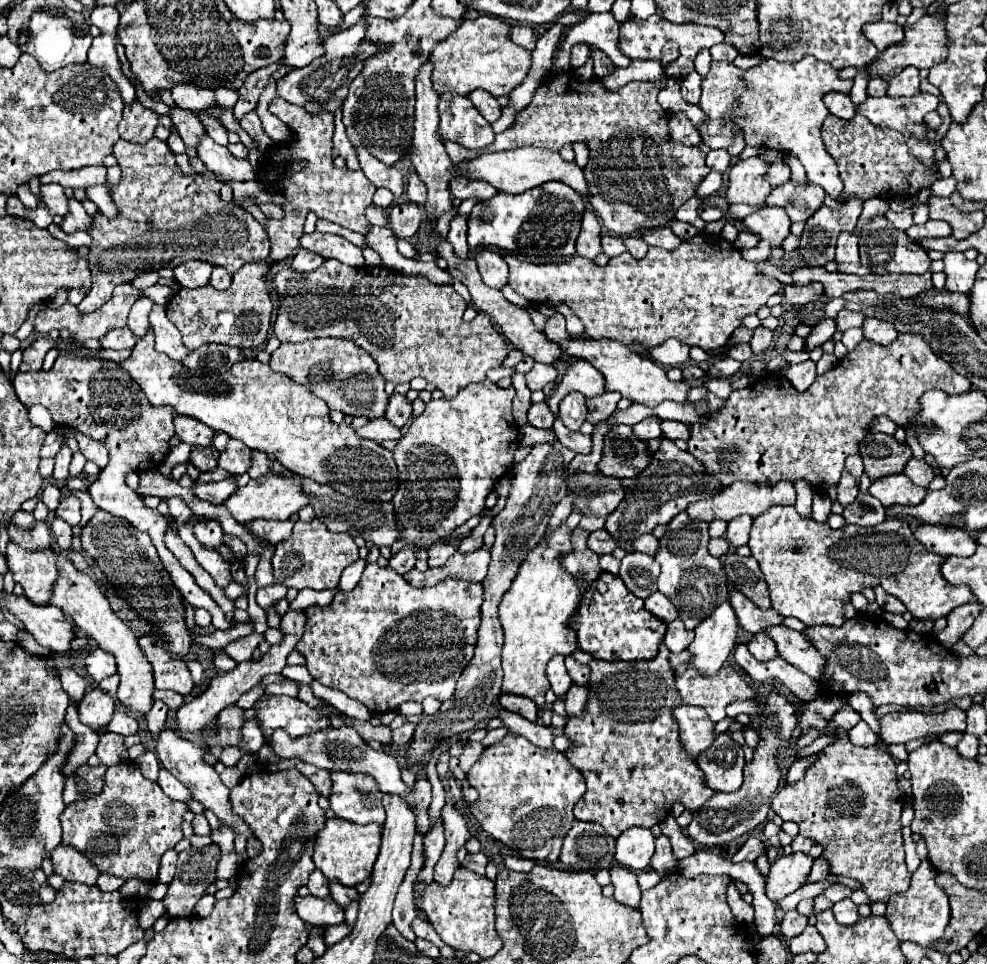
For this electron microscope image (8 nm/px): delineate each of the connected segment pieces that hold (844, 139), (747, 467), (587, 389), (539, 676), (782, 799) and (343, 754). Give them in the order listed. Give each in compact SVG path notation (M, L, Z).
M857 114L851 120L841 120L837 116L827 116L823 122L823 142L827 146L827 152L833 156L839 168L839 176L845 184L841 198L847 200L851 196L857 196L859 200L867 200L873 196L881 196L885 200L893 200L895 196L905 196L913 198L917 196L923 188L929 188L937 180L937 164L945 158L945 150L941 144L937 144L937 128L925 126L927 142L933 146L935 152L935 164L923 166L919 158L915 158L909 152L909 144L903 134L897 134L893 128L877 128L873 126L865 116Z
M899 334L897 340L895 340L893 344L889 344L889 346L873 344L871 340L863 338L863 340L857 344L857 348L851 350L843 360L839 360L839 364L837 364L833 370L829 370L829 372L823 374L823 376L817 376L815 382L813 382L805 392L795 390L793 384L791 384L783 374L779 374L779 372L767 372L767 374L763 374L761 378L753 380L747 388L743 388L743 390L733 390L733 392L729 394L725 406L723 406L721 410L717 410L713 416L709 416L707 422L689 426L691 438L687 440L687 446L689 446L687 452L689 452L693 458L697 458L697 460L705 466L705 472L711 474L711 476L715 476L715 478L721 482L721 486L729 486L729 484L733 484L733 482L737 482L737 480L751 482L751 484L773 484L773 482L781 482L781 480L789 480L789 482L807 480L813 488L825 490L825 492L827 492L829 488L837 486L837 482L839 482L839 478L841 478L841 472L845 470L845 466L843 466L843 464L845 464L845 458L851 456L851 454L857 454L857 446L859 446L859 442L865 438L865 434L869 432L869 426L871 426L871 420L873 420L873 418L877 418L877 416L887 416L887 418L891 418L897 426L905 426L905 422L909 422L909 418L913 418L913 414L917 414L919 396L921 396L923 392L927 392L927 390L943 390L943 392L947 392L947 394L963 394L963 392L967 392L969 388L971 388L971 382L969 382L965 376L957 374L945 360L941 360L941 358L931 350L929 342L927 342L921 334Z
M577 360L575 364L571 364L567 374L563 376L563 380L555 386L551 398L547 398L547 404L549 404L549 408L553 410L555 416L557 416L557 404L565 398L567 392L573 392L573 390L587 394L587 398L599 396L599 394L605 392L605 378L587 360Z
M565 524L547 534L547 540L541 540L537 548L529 552L529 558L521 564L517 578L499 604L499 620L505 630L503 692L527 696L539 708L545 706L545 694L551 688L545 674L549 658L553 654L569 656L577 648L577 632L571 630L569 622L577 614L581 592L575 586L575 580L565 574L559 564L559 554L565 554L571 548L569 538L571 530Z
M837 732L837 740L823 748L817 762L805 772L803 780L781 788L773 798L773 812L783 820L793 820L799 824L799 834L815 840L823 846L821 858L829 862L831 874L849 876L859 880L871 902L887 902L893 894L905 892L911 882L911 872L905 866L903 836L901 836L901 810L903 798L899 792L899 778L895 774L895 760L889 752L879 746L861 748L845 738L845 732Z
M341 726L341 728L323 728L323 730L315 730L313 734L307 736L299 736L299 738L291 738L285 730L277 728L271 734L271 740L267 742L269 748L273 748L277 752L277 756L281 758L297 758L305 764L313 764L325 770L341 770L341 772L363 772L369 774L377 780L381 792L391 792L391 794L399 794L401 798L405 798L405 802L415 810L417 816L417 830L421 830L423 834L429 830L429 814L427 808L431 804L431 784L427 778L417 778L417 784L413 788L407 788L401 782L401 774L399 774L399 764L395 758L391 758L385 750L373 750L359 734L355 728L351 726Z

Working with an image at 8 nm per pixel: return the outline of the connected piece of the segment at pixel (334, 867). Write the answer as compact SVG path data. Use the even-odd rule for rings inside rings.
M341 818L327 820L325 830L317 834L315 868L321 870L329 882L335 878L339 884L347 888L355 888L357 884L361 884L371 876L373 862L377 860L377 854L379 854L379 844L381 844L381 826L377 824L357 826Z

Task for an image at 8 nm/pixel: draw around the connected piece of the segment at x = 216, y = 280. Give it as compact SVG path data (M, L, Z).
M215 266L213 274L211 274L211 284L213 284L217 290L225 290L225 288L229 288L229 284L231 284L231 274L229 274L223 266Z

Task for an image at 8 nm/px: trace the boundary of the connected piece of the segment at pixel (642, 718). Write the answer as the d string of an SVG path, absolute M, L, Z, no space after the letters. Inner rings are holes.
M661 644L655 660L649 662L607 662L591 660L591 682L589 682L589 706L585 718L569 718L563 734L573 742L565 750L567 760L583 774L587 792L575 806L575 818L585 822L599 822L613 838L631 826L651 828L661 824L675 802L687 810L697 810L715 792L705 784L701 768L681 750L677 722L673 722L671 708L681 704L677 698L675 676L669 668L669 650Z

